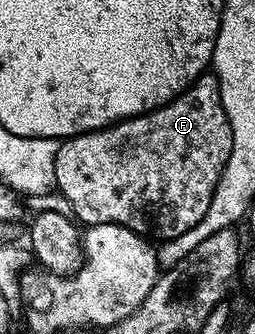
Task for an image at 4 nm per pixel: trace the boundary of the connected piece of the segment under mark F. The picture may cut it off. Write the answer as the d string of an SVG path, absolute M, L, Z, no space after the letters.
M205 73L177 99L172 99L167 105L158 108L156 111L147 111L144 115L136 115L132 119L122 119L120 122L112 124L111 127L104 128L102 131L87 131L84 135L74 135L71 139L63 140L56 154L56 187L58 191L64 194L65 201L72 206L73 212L71 211L71 214L81 224L83 224L82 222L84 222L84 225L113 223L119 227L136 231L139 235L145 237L157 235L157 240L167 241L178 237L182 233L186 233L186 229L198 225L198 221L202 221L202 217L206 217L206 209L210 209L210 201L214 197L214 189L222 177L222 169L230 157L231 148L232 130L222 105L220 83L216 80L215 74Z

